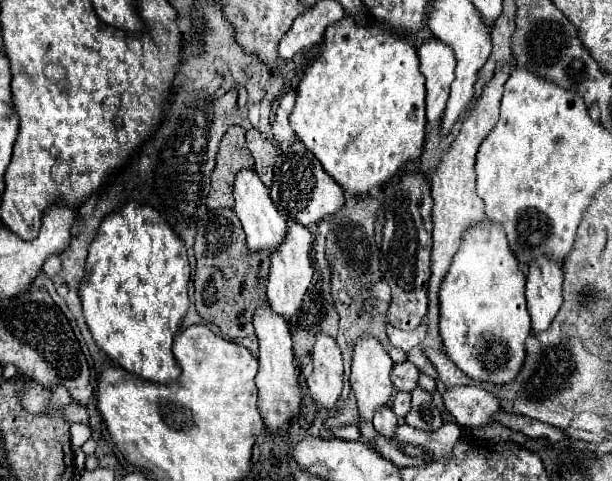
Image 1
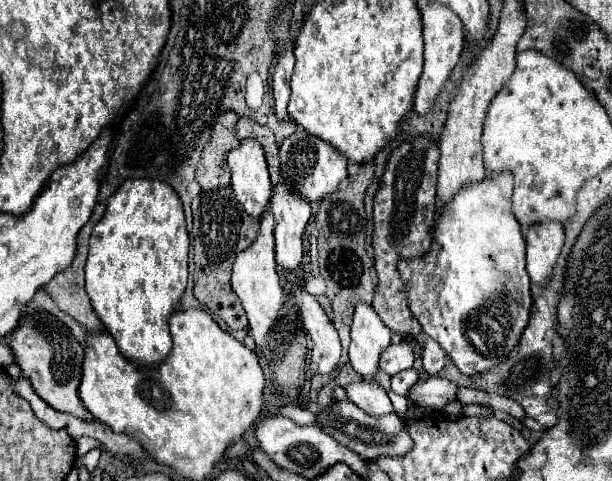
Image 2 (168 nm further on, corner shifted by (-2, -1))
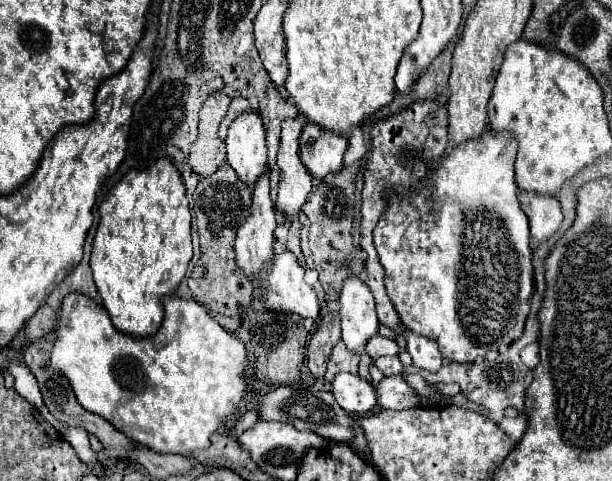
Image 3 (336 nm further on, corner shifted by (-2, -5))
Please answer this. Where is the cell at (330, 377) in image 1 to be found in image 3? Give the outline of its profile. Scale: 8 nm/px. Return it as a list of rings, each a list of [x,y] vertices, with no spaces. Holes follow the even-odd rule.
[[[278,252],[274,256],[272,272],[264,276],[268,280],[268,306],[272,310],[282,308],[302,318],[320,318],[320,304],[316,292],[304,282],[304,268],[296,262],[292,252]]]

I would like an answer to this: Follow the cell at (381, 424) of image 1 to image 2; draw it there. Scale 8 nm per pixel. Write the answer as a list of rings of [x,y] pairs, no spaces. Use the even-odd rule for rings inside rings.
[[[360,380],[360,382],[352,382],[346,388],[346,396],[358,406],[362,408],[366,414],[372,416],[382,416],[382,414],[390,414],[394,412],[392,402],[386,394],[386,390],[378,384],[378,382],[368,382],[368,380]]]

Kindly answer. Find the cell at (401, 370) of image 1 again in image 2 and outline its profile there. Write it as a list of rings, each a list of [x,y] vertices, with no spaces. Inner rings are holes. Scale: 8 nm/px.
[[[408,342],[390,344],[386,348],[386,352],[382,352],[382,356],[380,356],[380,368],[384,372],[388,372],[390,376],[394,376],[396,372],[402,372],[406,368],[412,368],[412,362],[414,362],[414,352]]]

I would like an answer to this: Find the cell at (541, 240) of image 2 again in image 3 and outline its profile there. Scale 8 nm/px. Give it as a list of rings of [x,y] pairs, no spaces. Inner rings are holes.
[[[520,192],[518,200],[530,222],[532,242],[534,244],[546,242],[562,224],[558,200],[552,196],[532,196],[530,192]]]

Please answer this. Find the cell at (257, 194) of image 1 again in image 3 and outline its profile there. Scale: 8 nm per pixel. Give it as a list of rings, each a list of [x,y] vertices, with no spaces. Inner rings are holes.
[[[258,112],[238,116],[226,136],[228,164],[238,174],[240,182],[254,188],[260,176],[268,170],[264,122]]]

